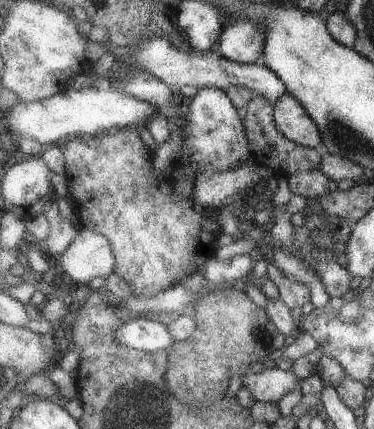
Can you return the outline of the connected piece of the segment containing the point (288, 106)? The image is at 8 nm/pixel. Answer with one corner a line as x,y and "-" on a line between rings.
293,94
283,95
275,106
275,126
279,132
297,144
322,150
323,138
316,120
313,120
302,102

